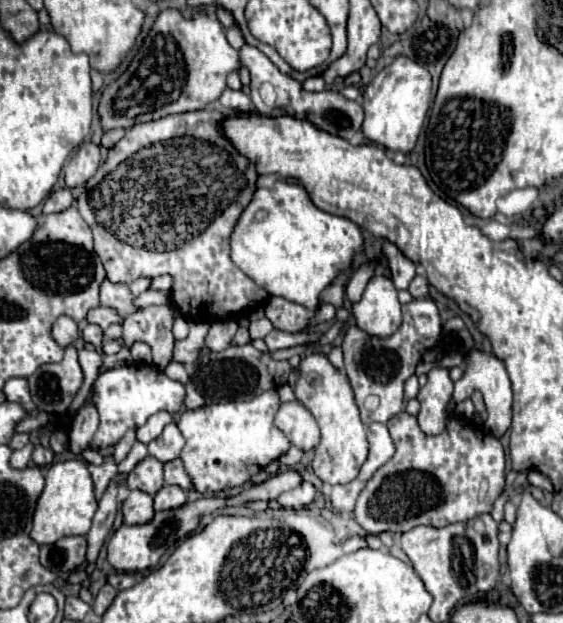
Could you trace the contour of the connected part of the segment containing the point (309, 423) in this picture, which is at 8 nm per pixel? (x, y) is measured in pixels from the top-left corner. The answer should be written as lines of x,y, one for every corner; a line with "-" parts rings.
297,400
279,406
275,426
287,436
287,440
299,450
307,452
319,444
319,428
313,416

